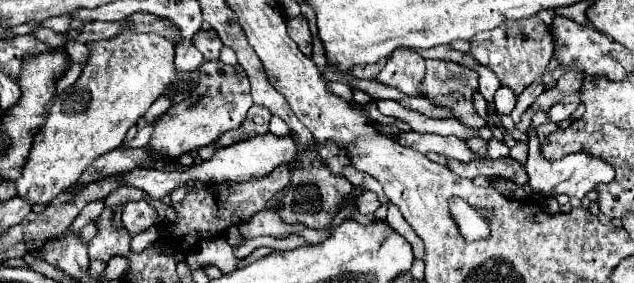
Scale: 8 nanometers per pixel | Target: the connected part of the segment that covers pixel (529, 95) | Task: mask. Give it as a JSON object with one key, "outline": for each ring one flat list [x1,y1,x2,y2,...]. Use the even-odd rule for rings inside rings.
{"outline":[[531,84,525,92,521,92,521,96,517,98,517,104,515,104,515,108,513,108,513,112,511,112,511,118,515,120,515,124,521,120,521,116,523,116,523,112,535,102,535,98,539,96,543,92,543,88,541,88,541,84]]}

